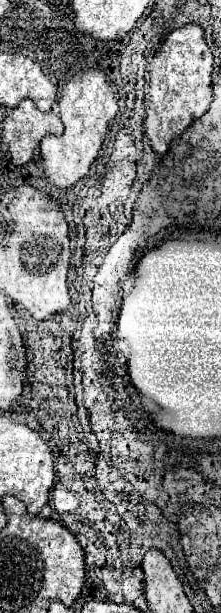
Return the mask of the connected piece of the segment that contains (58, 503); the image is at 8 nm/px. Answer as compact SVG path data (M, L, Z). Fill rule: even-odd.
M56 482L56 486L52 488L52 504L54 504L54 510L58 514L72 512L78 506L78 498L66 486L62 486L60 482Z

